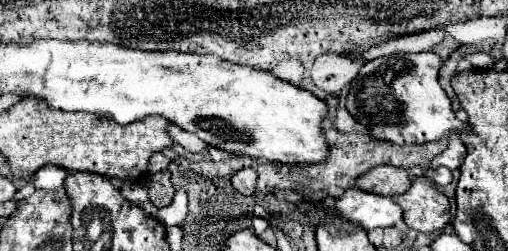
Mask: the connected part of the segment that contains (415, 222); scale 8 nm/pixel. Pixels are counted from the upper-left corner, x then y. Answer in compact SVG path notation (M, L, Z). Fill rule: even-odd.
M416 177L412 187L404 195L396 195L394 201L402 207L404 221L414 231L440 233L450 227L450 201L426 177Z

